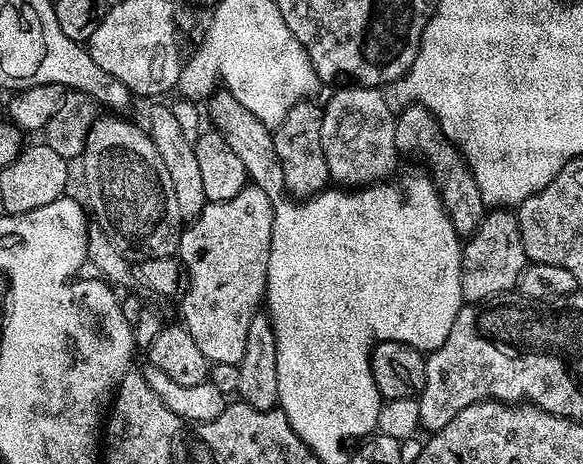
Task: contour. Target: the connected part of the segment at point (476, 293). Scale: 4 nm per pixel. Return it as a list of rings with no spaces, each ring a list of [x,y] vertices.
[[[490,209],[482,218],[482,223],[463,242],[462,245],[462,272],[460,273],[460,285],[462,297],[466,303],[480,303],[483,299],[493,299],[513,292],[518,285],[518,278],[527,265],[524,245],[518,228],[518,216],[510,209]]]

